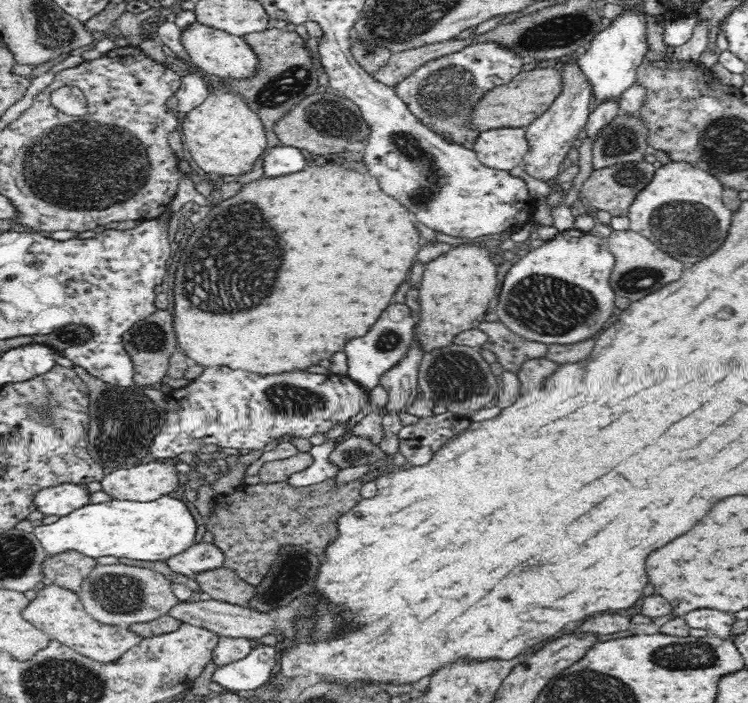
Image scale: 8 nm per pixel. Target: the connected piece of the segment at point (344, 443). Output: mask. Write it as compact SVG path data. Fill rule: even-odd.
M346 435L336 444L330 454L330 462L338 468L354 468L373 463L379 466L385 461L385 454L370 439L356 435Z

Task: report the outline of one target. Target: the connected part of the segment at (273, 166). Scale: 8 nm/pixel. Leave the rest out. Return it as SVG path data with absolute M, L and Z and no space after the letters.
M282 144L270 148L265 156L263 172L266 178L300 172L306 168L306 162L310 164L299 148Z

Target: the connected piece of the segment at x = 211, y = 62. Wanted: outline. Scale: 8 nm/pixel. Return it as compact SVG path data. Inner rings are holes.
M194 22L186 28L182 28L180 42L188 51L190 67L202 70L204 73L214 74L223 79L252 79L260 70L257 53L253 51L243 37L232 35L216 28L204 27L203 24Z

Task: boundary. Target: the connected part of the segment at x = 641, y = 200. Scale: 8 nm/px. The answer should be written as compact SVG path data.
M672 161L658 168L650 184L634 198L627 214L629 228L654 240L658 248L676 260L696 264L724 242L724 234L730 226L732 212L724 206L722 192L721 181L709 172L692 164Z

